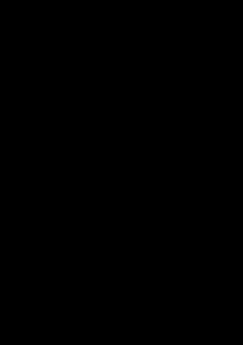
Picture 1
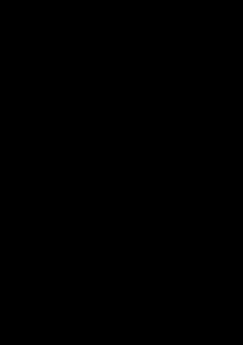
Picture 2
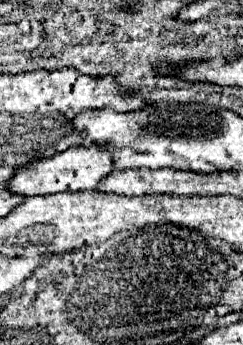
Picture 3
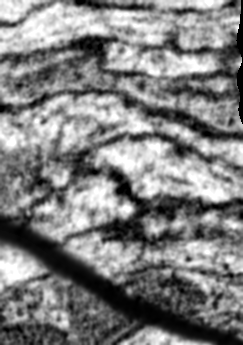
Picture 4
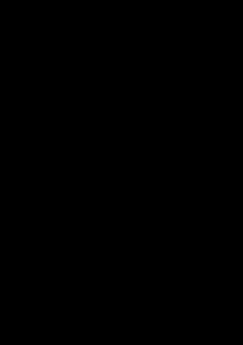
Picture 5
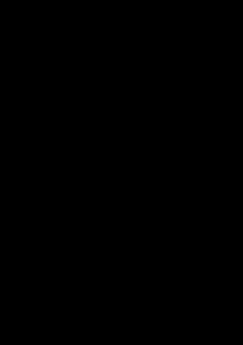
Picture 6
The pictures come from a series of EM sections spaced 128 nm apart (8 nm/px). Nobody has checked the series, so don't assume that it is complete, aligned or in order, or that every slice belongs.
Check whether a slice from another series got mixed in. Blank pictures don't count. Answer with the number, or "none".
none

